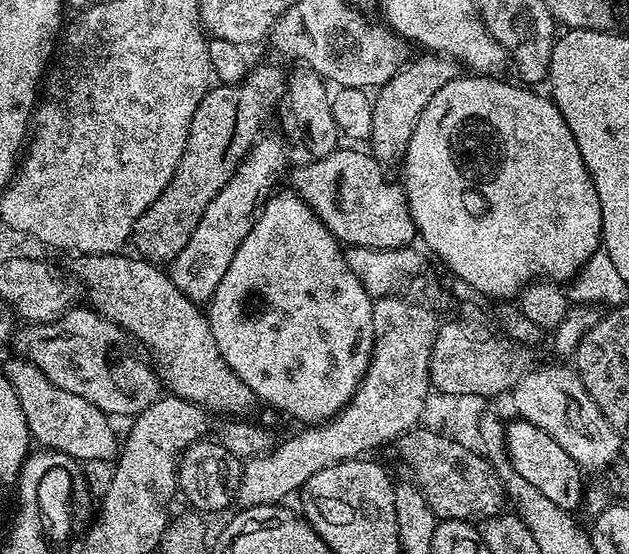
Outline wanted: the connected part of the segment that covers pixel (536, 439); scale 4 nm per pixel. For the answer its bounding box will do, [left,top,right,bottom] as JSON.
[506,418,583,510]

